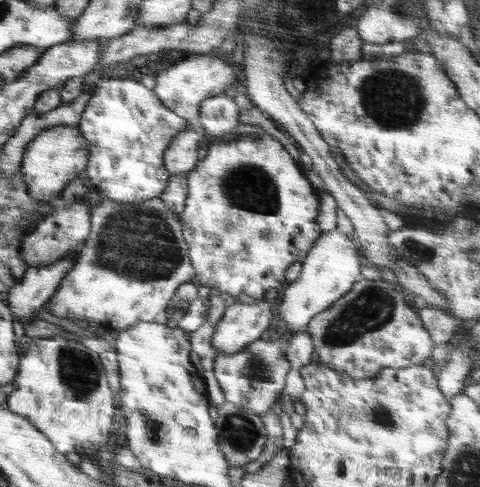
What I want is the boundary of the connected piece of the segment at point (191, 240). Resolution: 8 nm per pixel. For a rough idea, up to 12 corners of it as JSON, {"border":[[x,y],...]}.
{"border":[[264,133],[210,144],[179,221],[195,282],[282,290],[321,192]]}

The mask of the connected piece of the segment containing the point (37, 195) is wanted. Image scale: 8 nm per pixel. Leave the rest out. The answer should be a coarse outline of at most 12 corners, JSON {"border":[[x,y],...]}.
{"border":[[78,126],[42,129],[20,167],[29,194],[59,203],[85,174]]}

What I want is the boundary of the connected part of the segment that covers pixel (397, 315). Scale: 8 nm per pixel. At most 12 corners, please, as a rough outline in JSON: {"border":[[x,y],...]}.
{"border":[[362,278],[310,319],[320,363],[355,379],[436,345],[401,290]]}

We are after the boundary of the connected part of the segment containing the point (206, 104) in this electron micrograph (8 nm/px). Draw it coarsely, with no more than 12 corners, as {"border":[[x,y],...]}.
{"border":[[233,97],[202,100],[198,119],[210,136],[226,136],[240,124]]}

